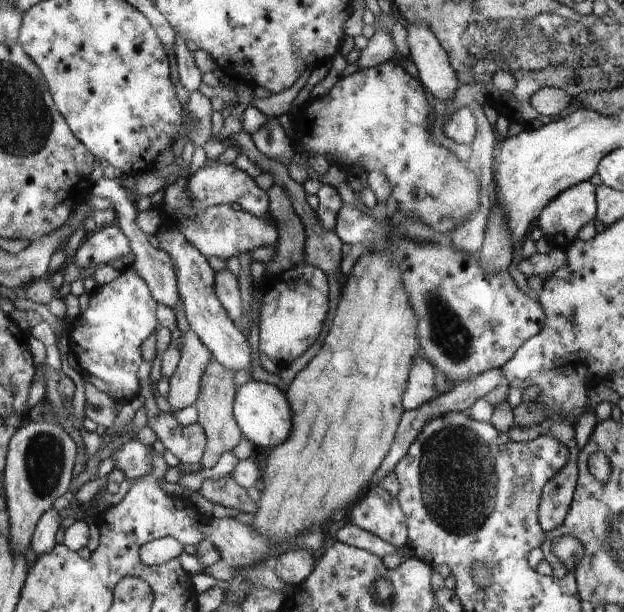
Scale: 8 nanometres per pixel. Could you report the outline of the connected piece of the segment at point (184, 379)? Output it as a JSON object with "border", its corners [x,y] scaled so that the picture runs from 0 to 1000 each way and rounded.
{"border":[[[306,536],[296,542],[292,556],[288,588],[274,614],[268,647],[268,655],[282,675],[311,663],[322,636],[325,608],[332,595],[343,587]]]}

